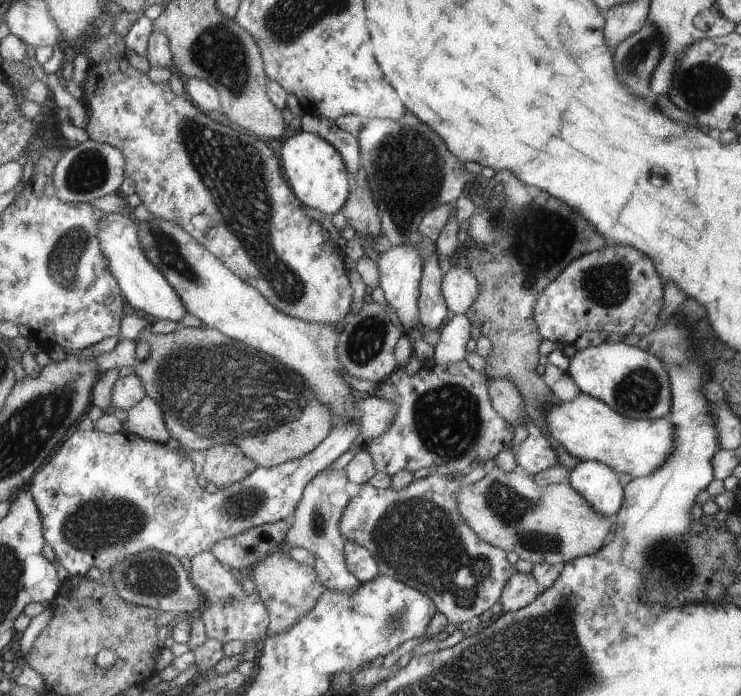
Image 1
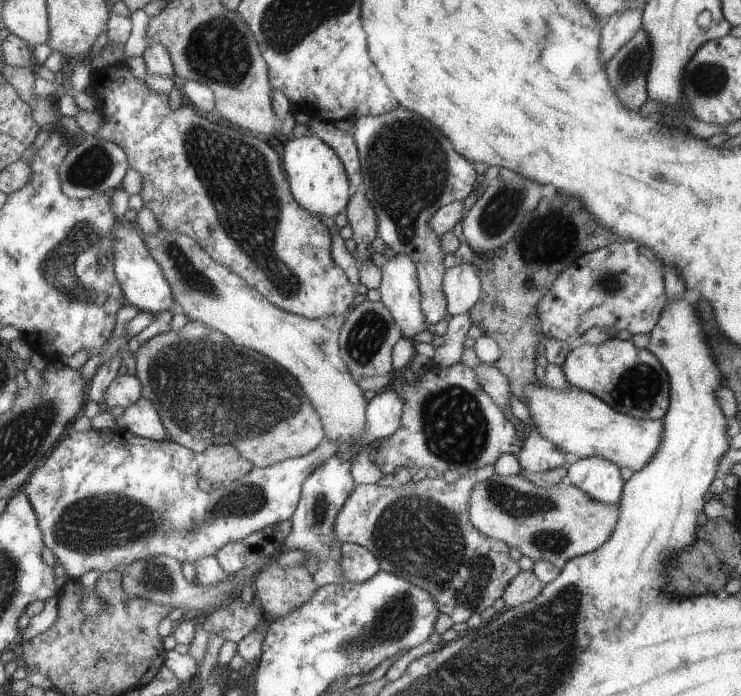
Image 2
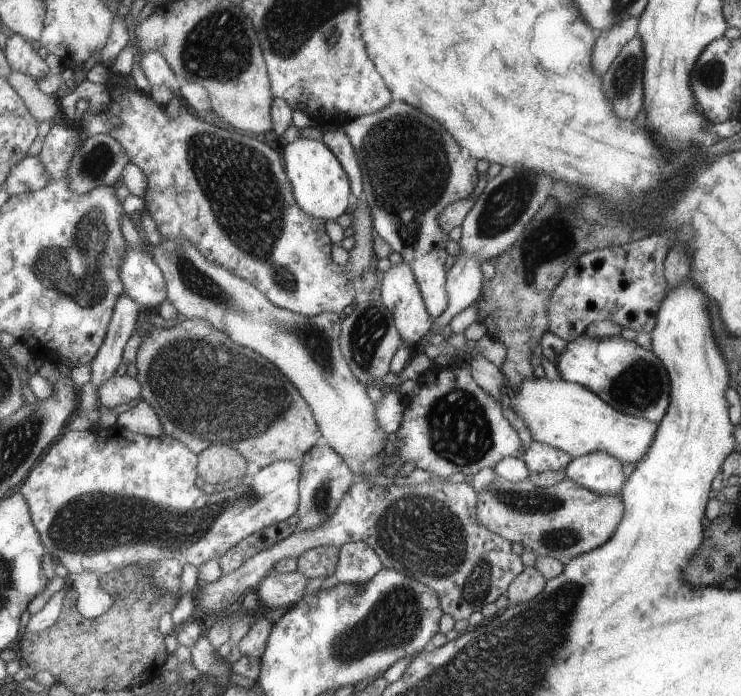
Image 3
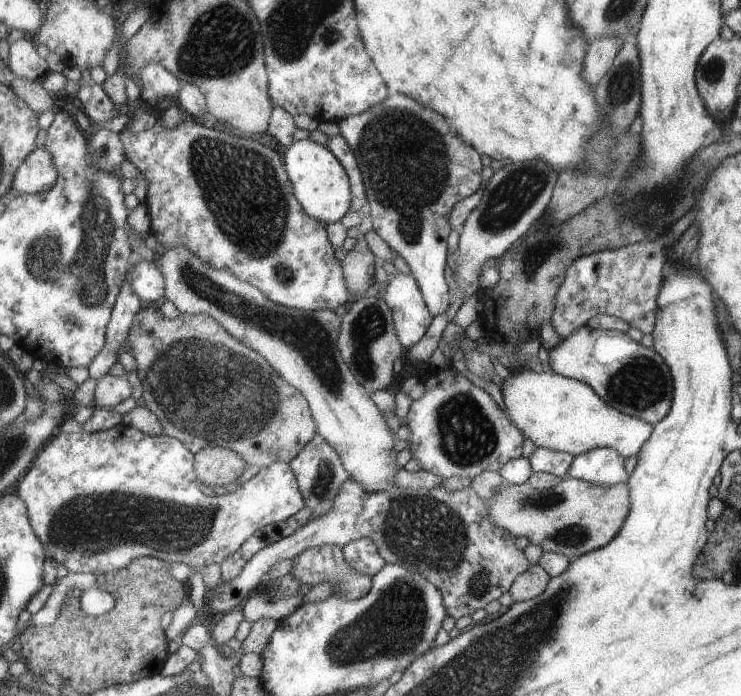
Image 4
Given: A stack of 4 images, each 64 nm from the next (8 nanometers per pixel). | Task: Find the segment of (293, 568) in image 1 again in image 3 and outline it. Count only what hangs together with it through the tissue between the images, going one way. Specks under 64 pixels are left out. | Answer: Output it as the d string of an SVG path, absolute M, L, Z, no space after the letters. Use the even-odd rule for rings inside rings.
M299 570L287 574L273 572L269 578L265 578L265 582L261 582L257 592L263 604L269 608L275 610L279 610L281 606L295 608L307 596L307 580L309 578Z

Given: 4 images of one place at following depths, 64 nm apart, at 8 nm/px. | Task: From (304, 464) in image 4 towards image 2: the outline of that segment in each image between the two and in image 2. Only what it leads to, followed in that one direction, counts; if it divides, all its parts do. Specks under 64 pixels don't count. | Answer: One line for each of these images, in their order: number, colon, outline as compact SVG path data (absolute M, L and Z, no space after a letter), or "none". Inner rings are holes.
2: M337 454L309 476L309 480L303 486L303 498L301 498L301 504L297 506L297 514L291 518L293 534L287 538L281 550L287 552L287 550L299 548L305 554L311 554L311 552L317 554L321 560L319 560L319 570L313 576L313 582L319 588L343 582L343 574L341 574L343 542L335 536L335 524L339 520L341 510L345 508L347 500L353 496L355 490L357 490L357 480L353 474L353 462L351 460L347 462L341 454Z
3: M325 442L311 448L303 460L305 460L305 464L301 466L303 478L301 478L301 486L299 486L299 490L301 490L301 510L297 512L297 516L301 516L299 530L309 530L309 528L317 528L317 526L325 524L327 520L331 520L335 516L337 508L341 506L345 494L351 490L351 486L355 486L361 480L353 472L353 468L349 468L349 464L343 460L343 456L337 454Z

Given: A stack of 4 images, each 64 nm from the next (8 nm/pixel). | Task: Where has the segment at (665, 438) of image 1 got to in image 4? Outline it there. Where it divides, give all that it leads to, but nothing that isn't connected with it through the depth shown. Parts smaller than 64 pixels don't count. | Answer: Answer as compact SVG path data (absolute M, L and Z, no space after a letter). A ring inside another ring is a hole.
M553 368L511 374L511 378L501 384L501 396L513 424L517 424L537 448L575 454L577 458L597 448L615 448L625 458L633 458L641 454L655 432L655 426L649 422L613 408L589 384L567 378Z

